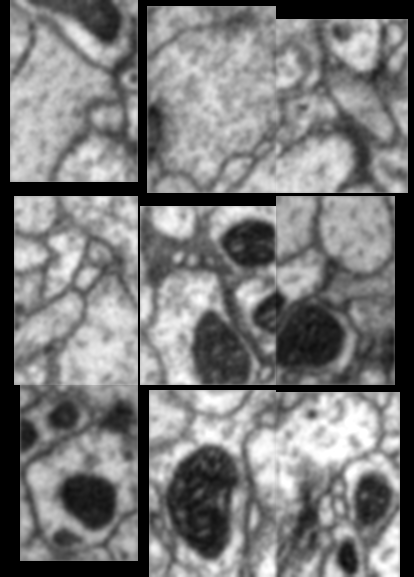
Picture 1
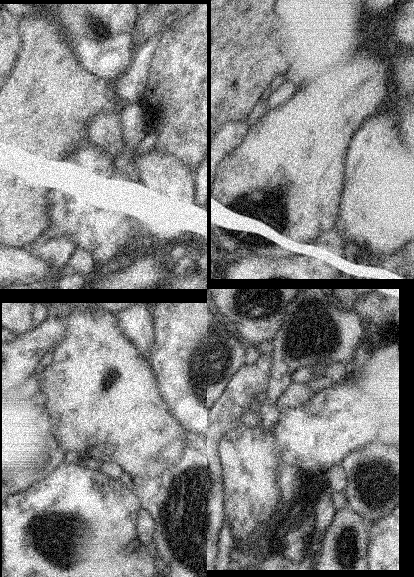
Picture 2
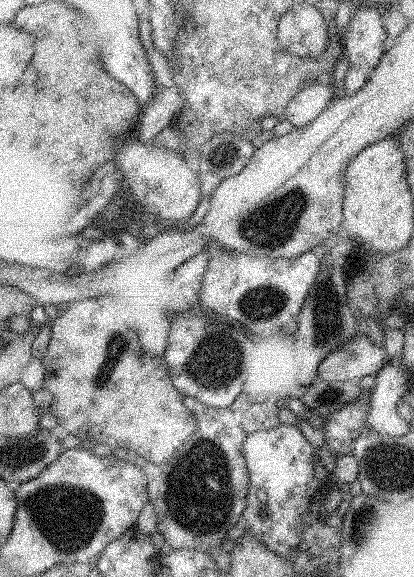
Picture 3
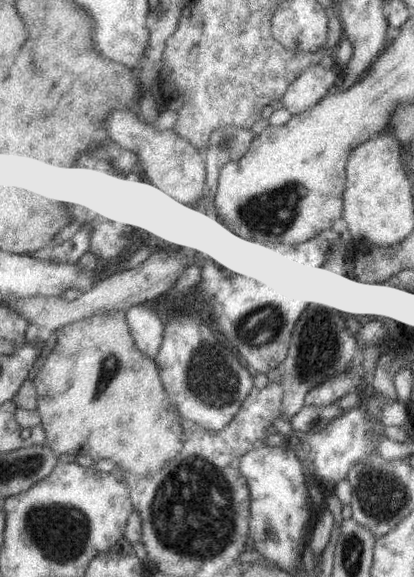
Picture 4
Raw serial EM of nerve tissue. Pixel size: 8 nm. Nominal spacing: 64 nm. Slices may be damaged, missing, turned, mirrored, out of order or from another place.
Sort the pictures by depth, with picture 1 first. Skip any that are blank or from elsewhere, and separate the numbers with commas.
1, 2, 4, 3

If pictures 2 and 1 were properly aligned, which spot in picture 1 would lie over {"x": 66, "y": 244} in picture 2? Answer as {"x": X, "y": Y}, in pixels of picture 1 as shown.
{"x": 85, "y": 231}

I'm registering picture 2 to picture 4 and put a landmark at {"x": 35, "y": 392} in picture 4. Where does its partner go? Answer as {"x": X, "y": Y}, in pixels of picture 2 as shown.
{"x": 44, "y": 384}

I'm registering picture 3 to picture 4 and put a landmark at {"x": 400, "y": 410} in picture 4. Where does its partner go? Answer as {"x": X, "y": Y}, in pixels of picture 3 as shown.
{"x": 410, "y": 392}

